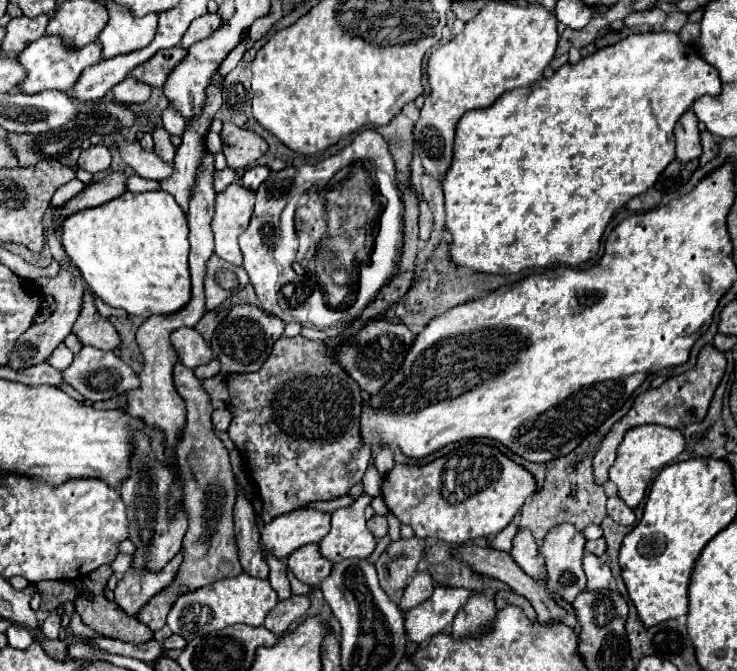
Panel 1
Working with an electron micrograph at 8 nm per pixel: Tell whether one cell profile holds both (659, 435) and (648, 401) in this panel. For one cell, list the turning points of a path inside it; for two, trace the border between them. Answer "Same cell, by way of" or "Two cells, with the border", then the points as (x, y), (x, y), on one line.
Two cells, with the border (613, 464), (615, 463), (618, 447), (623, 441), (627, 430), (635, 428), (635, 426), (642, 426), (643, 424), (662, 424), (669, 428), (682, 429)

